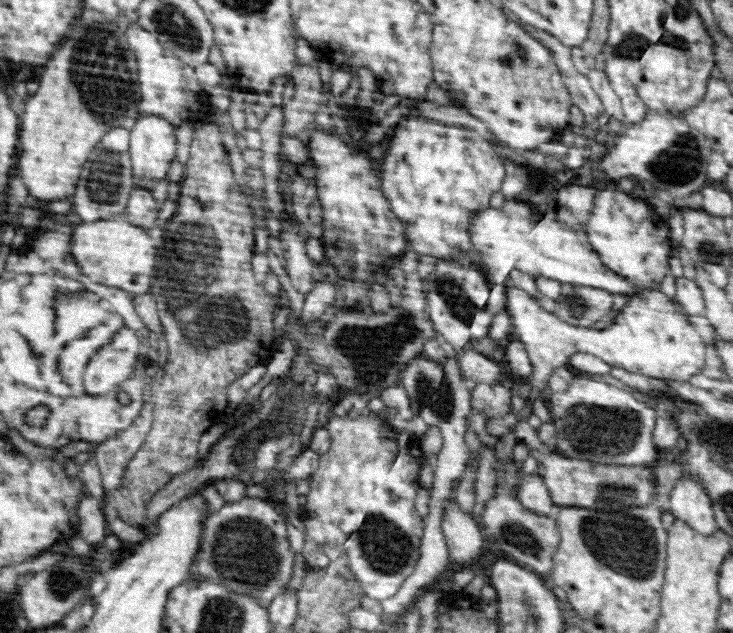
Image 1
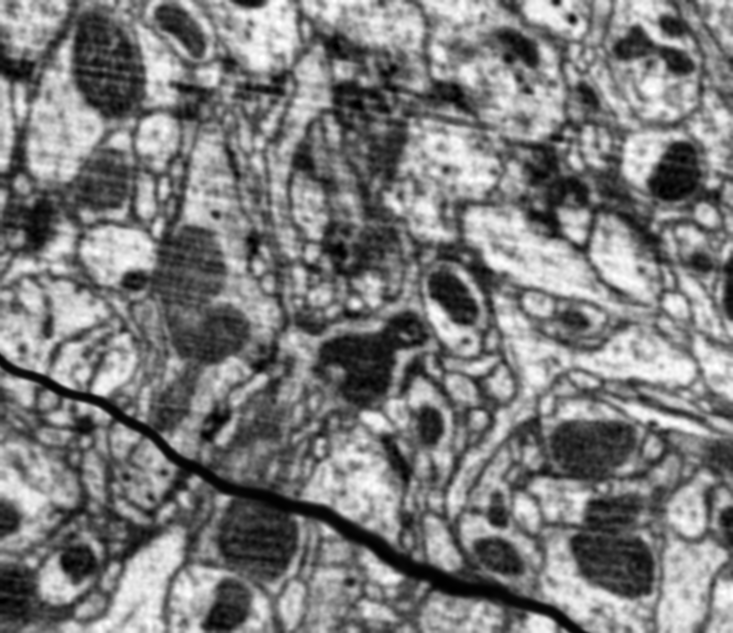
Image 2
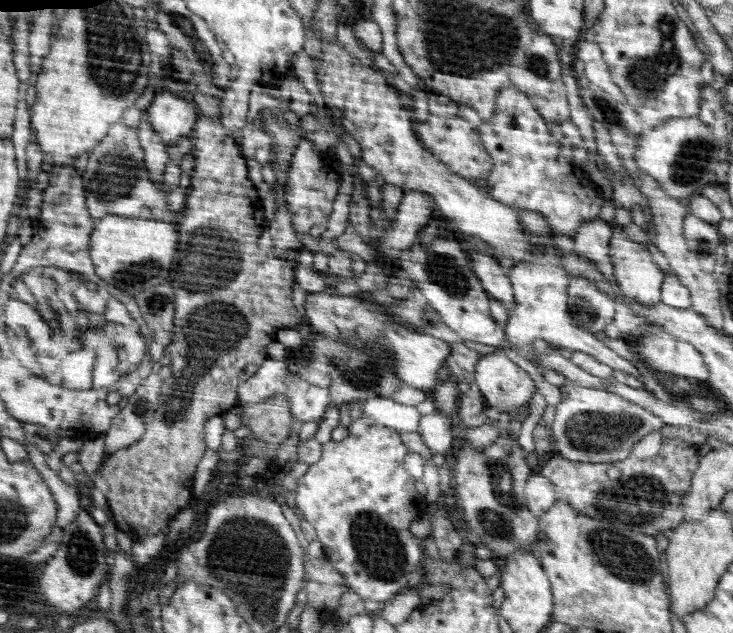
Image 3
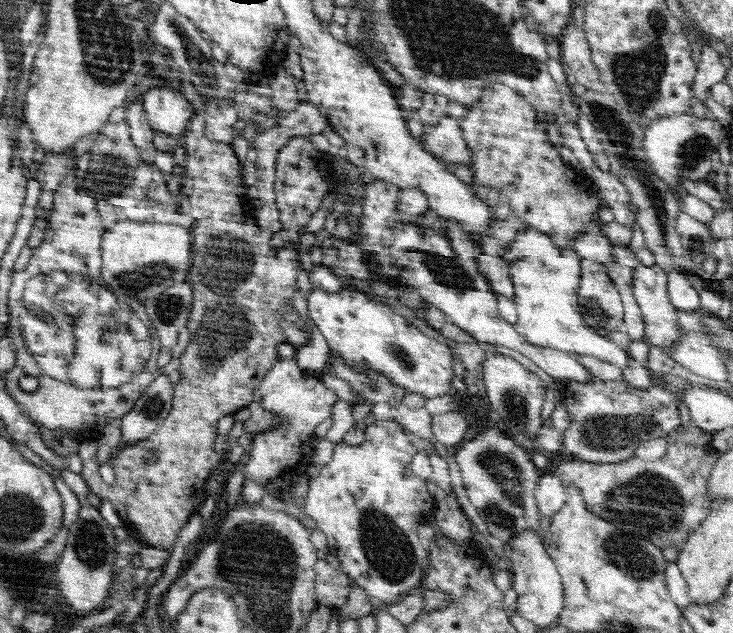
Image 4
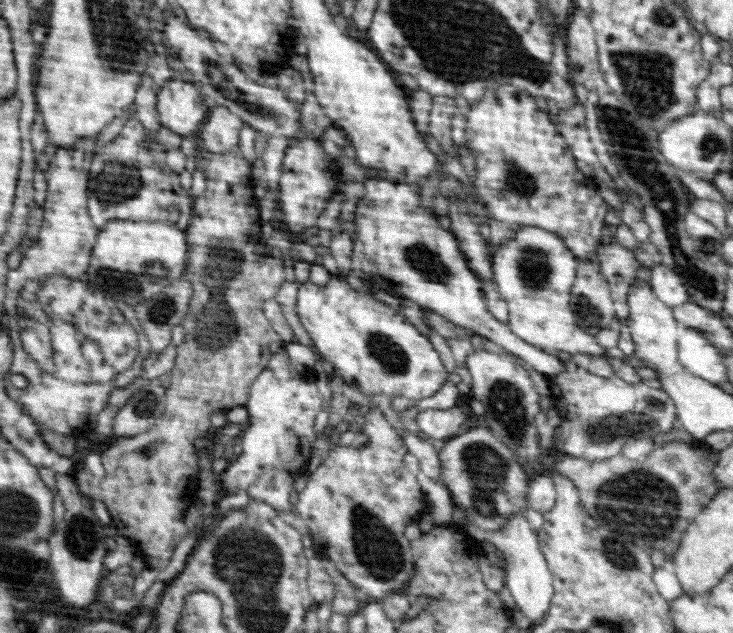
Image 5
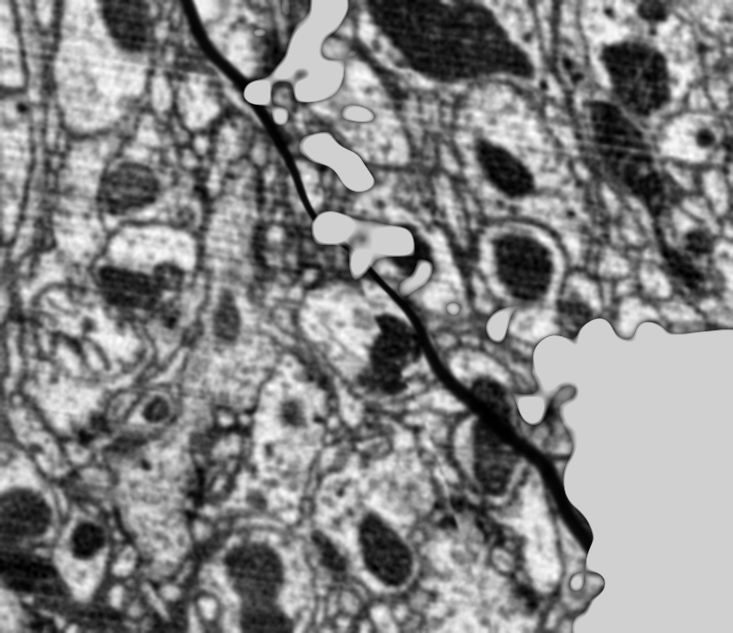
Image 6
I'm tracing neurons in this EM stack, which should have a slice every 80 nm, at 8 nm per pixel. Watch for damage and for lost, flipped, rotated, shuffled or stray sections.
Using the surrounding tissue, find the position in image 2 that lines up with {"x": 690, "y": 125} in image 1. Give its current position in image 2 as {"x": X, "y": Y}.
{"x": 683, "y": 137}

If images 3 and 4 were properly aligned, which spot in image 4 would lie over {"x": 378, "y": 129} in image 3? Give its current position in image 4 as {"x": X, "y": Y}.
{"x": 369, "y": 128}

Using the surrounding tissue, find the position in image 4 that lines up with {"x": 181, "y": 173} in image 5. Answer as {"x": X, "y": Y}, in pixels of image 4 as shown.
{"x": 172, "y": 172}

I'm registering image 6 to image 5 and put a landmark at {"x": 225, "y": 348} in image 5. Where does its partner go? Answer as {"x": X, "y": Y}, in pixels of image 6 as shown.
{"x": 232, "y": 354}

